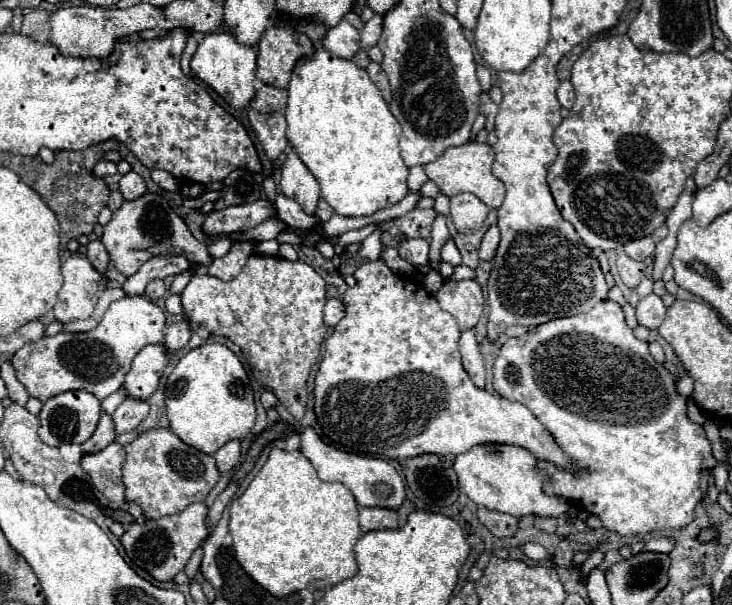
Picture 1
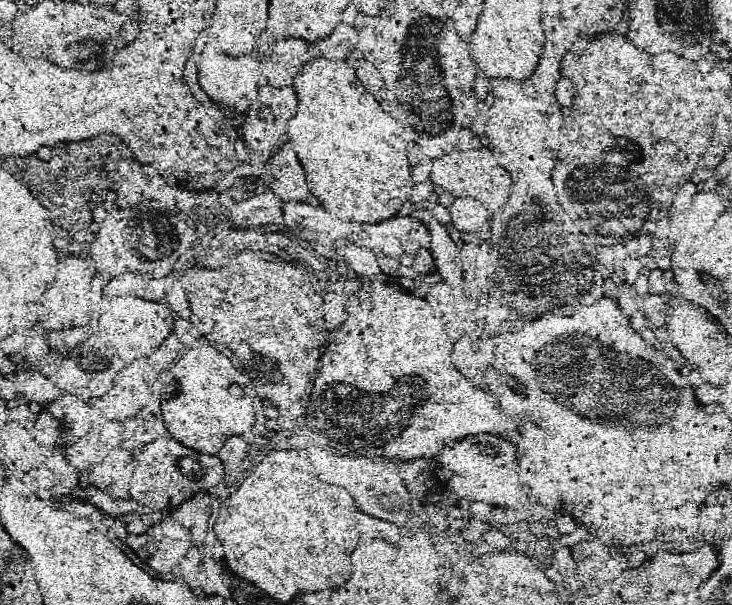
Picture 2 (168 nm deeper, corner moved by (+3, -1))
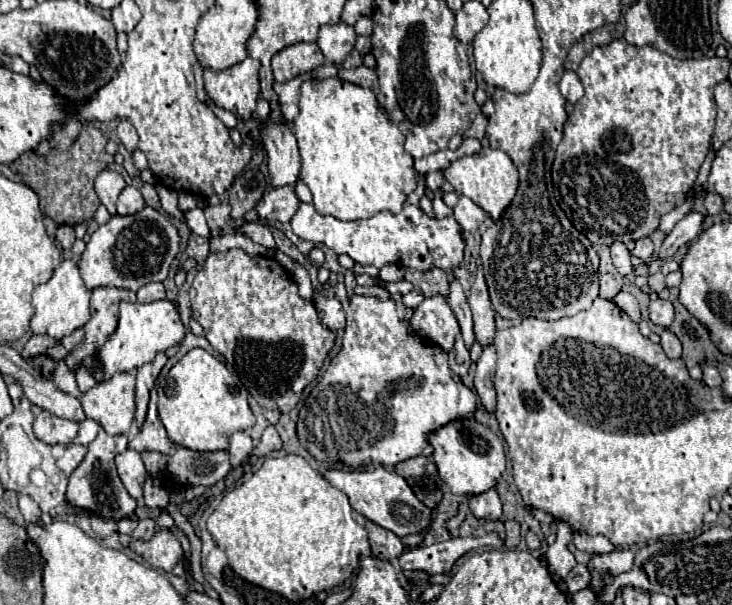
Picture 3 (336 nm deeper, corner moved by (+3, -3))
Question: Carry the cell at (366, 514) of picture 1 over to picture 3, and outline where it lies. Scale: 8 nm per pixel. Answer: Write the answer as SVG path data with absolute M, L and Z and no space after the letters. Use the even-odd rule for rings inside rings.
M354 514L354 518L356 518L356 522L360 526L366 528L368 540L370 540L370 548L372 548L372 554L376 558L380 558L380 560L396 560L402 554L404 544L402 544L402 540L394 532L390 532L390 530L386 530L382 526L374 524L374 522L370 522L362 514Z

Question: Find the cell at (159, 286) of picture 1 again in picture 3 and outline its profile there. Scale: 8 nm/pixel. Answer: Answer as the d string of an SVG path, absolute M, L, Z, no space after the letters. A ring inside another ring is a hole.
M152 282L152 284L146 284L144 288L140 288L136 292L138 296L138 302L154 302L154 300L166 299L166 291L161 282Z

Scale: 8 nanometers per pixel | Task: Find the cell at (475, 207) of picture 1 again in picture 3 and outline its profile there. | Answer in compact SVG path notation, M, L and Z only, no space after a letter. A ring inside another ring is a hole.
M462 196L462 198L458 200L456 208L454 208L454 218L456 218L456 222L462 226L462 230L466 230L466 232L476 232L476 230L484 224L484 220L488 218L488 214L486 214L480 206L476 206L470 198Z

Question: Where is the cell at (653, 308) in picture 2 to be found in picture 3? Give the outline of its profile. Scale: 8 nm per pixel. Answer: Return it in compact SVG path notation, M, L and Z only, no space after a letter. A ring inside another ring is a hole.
M652 300L650 306L650 320L656 324L656 326L662 326L662 328L668 328L674 320L674 308L668 300Z

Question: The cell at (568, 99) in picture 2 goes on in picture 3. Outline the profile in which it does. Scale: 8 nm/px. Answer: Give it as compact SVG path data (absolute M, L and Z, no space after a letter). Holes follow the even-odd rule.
M568 70L562 80L560 80L560 92L562 96L570 102L570 104L576 104L582 96L584 96L584 88L580 84L580 78L576 76L576 72Z

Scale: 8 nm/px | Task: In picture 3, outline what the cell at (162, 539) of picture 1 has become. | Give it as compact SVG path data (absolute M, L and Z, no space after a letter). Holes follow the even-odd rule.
M156 530L150 540L132 540L130 548L140 554L152 568L172 572L172 568L182 560L184 552L180 540L170 530Z

